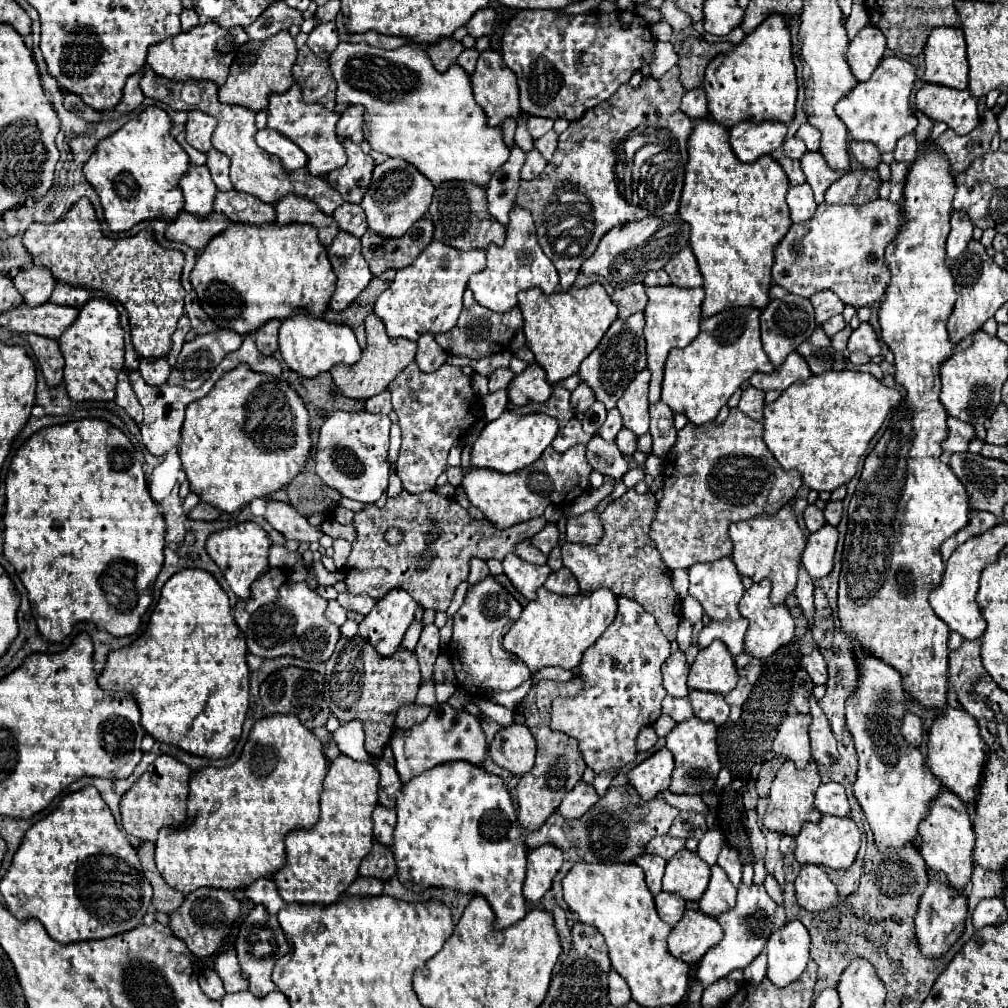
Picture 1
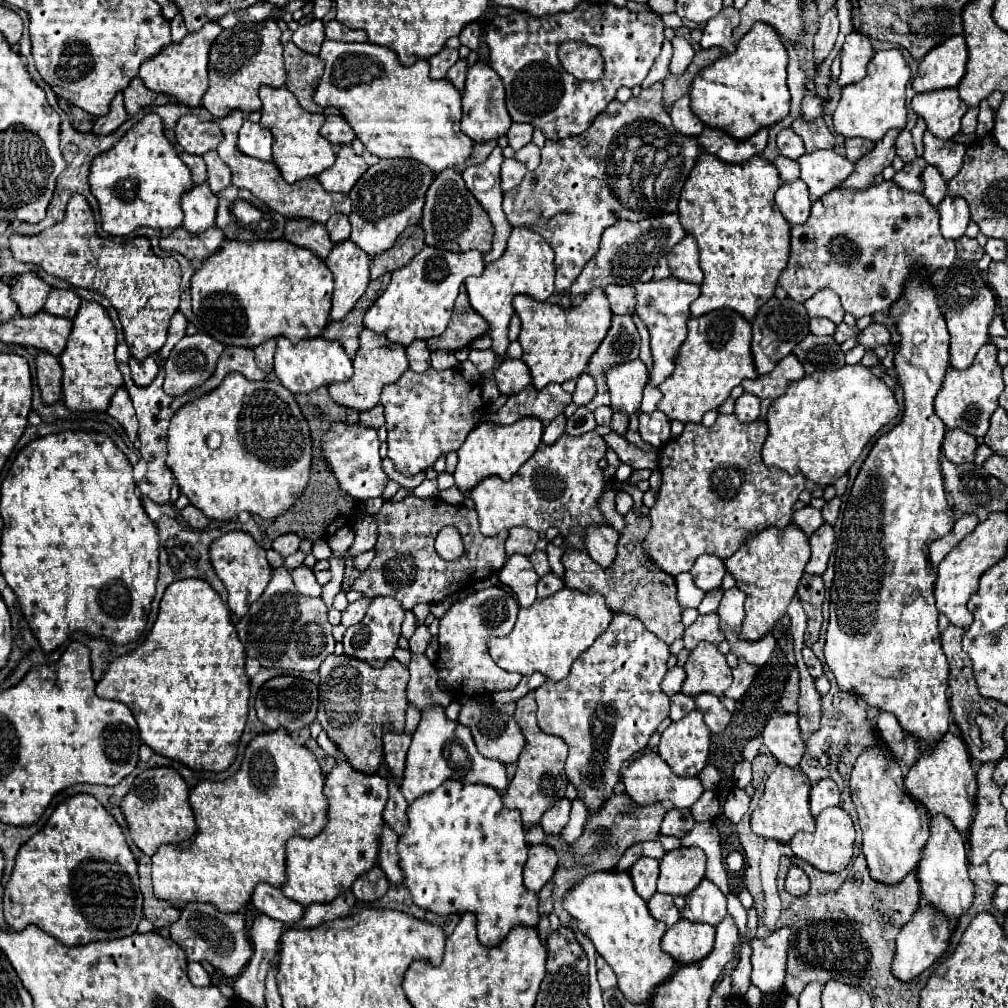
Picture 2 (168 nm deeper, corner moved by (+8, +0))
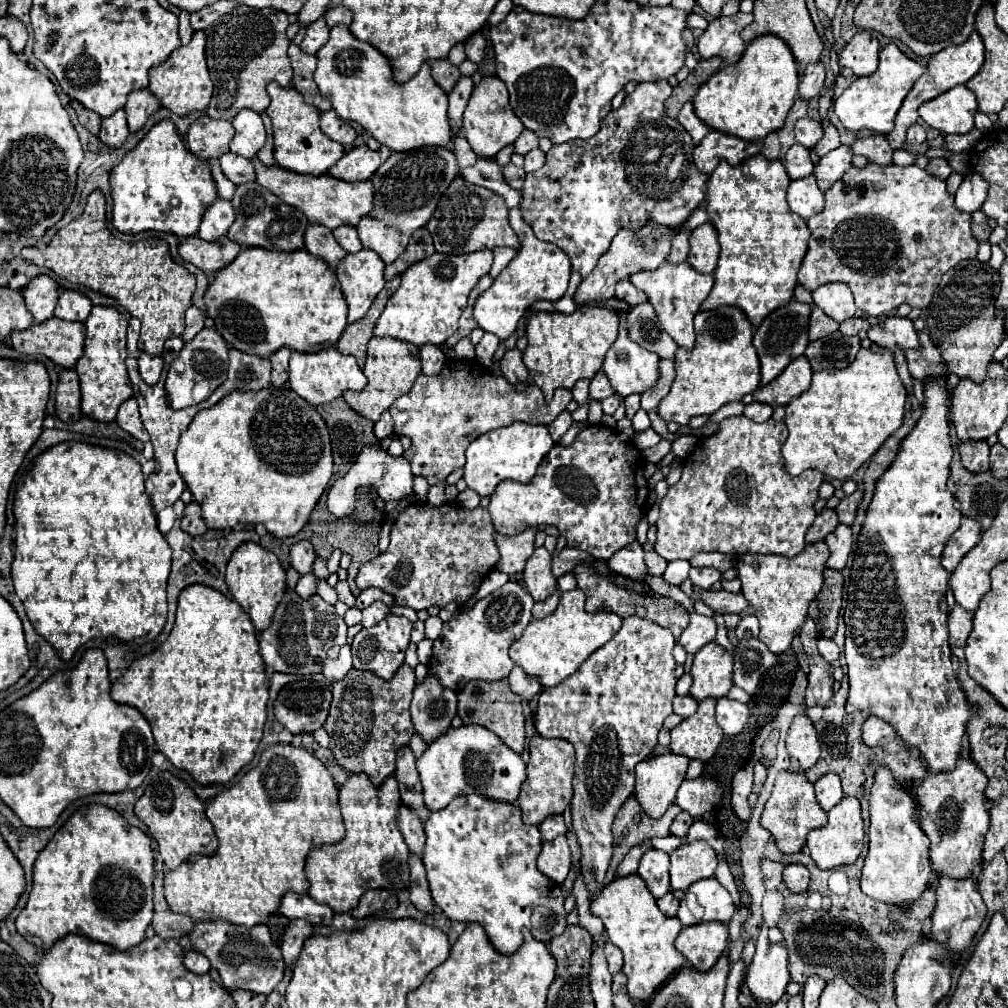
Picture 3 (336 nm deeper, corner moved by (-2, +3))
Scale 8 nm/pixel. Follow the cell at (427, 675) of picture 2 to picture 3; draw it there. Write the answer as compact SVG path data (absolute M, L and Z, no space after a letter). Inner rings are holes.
M427 675L425 683L415 687L411 717L415 731L429 745L451 727L451 719L457 713L457 695L451 689L439 687L435 677Z

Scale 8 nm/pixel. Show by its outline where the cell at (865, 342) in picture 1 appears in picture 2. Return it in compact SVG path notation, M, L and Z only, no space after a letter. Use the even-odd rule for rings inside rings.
M869 324L863 332L857 336L857 344L869 350L875 350L883 344L889 344L889 330L881 324Z

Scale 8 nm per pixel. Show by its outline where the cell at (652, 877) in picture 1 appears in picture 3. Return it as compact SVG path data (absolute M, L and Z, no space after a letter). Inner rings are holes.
M649 849L639 863L637 875L645 881L647 889L653 893L655 899L669 893L669 855L657 849Z

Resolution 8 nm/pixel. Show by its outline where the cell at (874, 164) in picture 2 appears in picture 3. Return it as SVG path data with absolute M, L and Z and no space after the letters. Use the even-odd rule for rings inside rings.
M973 31L971 37L969 37L963 45L947 47L947 49L943 49L943 51L939 51L939 53L935 53L935 55L931 57L925 75L921 75L919 81L913 85L913 89L911 89L909 95L905 97L905 101L903 101L903 105L901 105L897 117L895 117L895 129L889 133L889 143L891 143L893 149L901 149L901 145L905 143L905 131L907 131L907 127L913 125L913 123L917 123L917 119L919 119L919 115L917 115L919 105L923 105L923 103L927 103L927 101L939 97L941 93L949 91L949 89L955 87L955 85L967 83L973 75L977 75L977 71L979 71L981 65L983 65L983 53L985 53L983 41L981 41L979 33Z

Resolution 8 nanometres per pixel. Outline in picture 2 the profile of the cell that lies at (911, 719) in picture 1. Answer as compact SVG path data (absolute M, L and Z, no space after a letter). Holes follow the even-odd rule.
M881 712L881 714L879 714L877 730L879 730L881 740L883 740L887 746L905 740L905 730L901 728L897 716L893 716L891 712Z

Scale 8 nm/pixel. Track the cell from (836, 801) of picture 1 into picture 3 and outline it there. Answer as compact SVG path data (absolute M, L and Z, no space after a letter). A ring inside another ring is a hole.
M835 773L823 775L815 781L815 795L817 795L817 801L823 811L829 811L833 805L837 805L837 801L841 801L845 797L845 793L841 789L841 781Z

